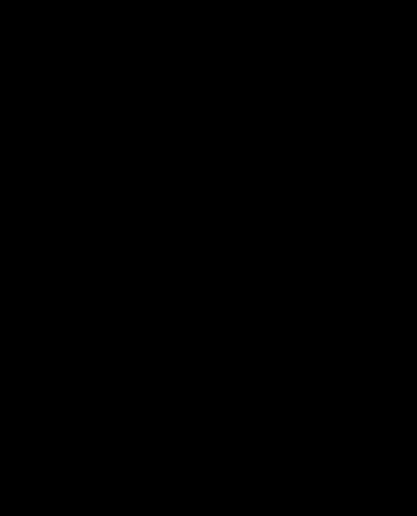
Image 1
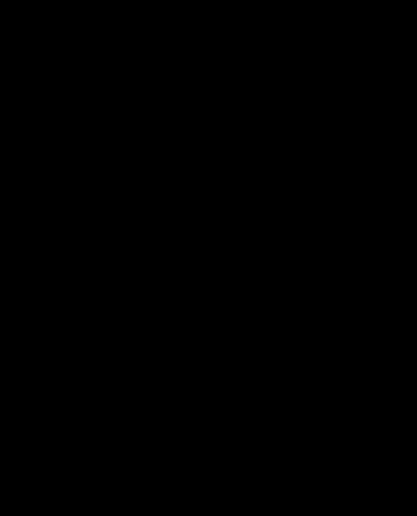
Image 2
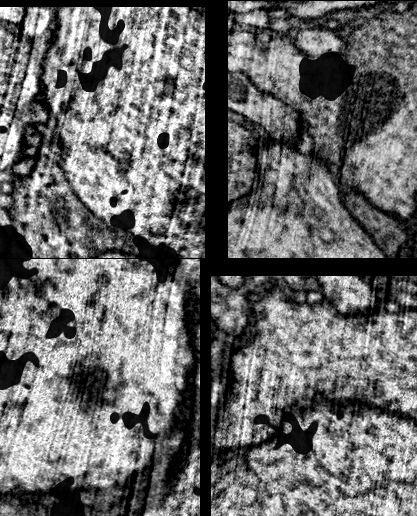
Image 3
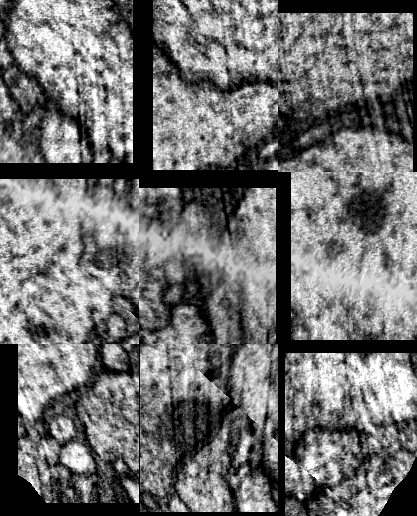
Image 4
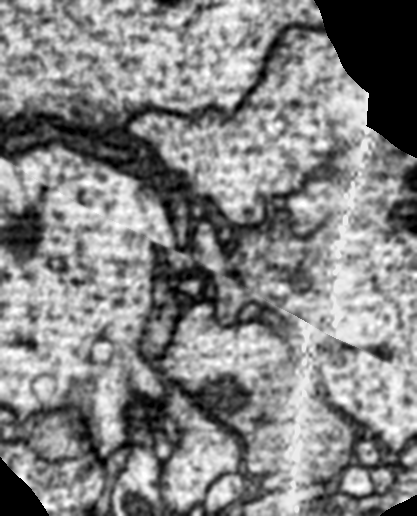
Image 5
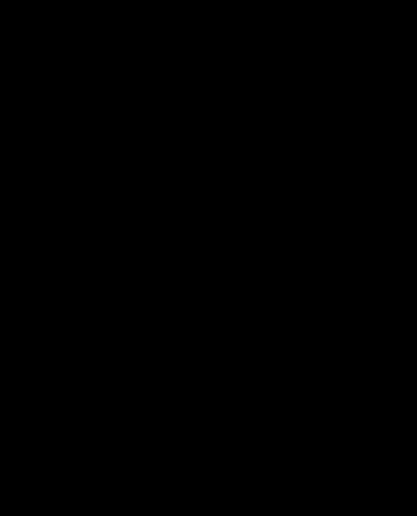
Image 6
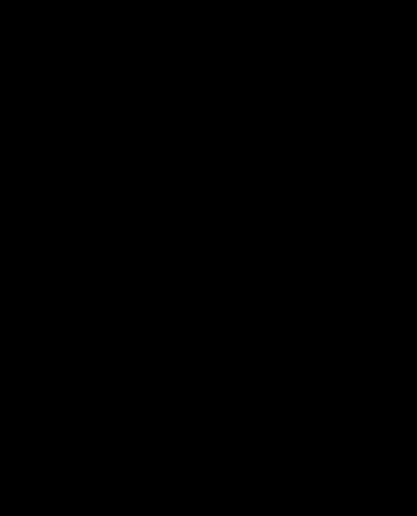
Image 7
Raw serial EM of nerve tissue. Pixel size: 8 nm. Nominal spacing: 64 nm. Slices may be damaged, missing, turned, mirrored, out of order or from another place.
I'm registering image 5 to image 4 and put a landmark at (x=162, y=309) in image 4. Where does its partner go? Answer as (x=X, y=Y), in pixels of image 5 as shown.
(x=221, y=308)

